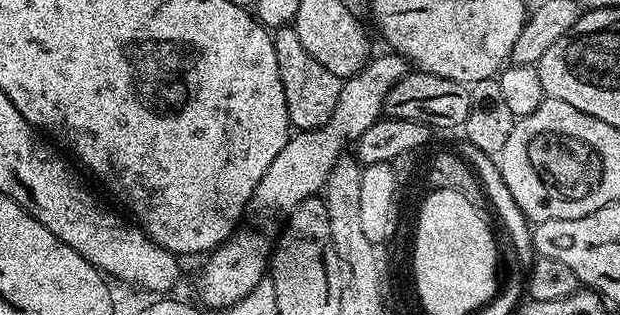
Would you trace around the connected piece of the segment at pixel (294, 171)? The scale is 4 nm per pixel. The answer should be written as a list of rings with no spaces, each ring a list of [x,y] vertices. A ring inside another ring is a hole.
[[[387,51],[384,54],[384,57],[379,57],[376,61],[375,58],[368,60],[363,68],[343,81],[341,95],[337,99],[337,107],[331,118],[322,127],[319,129],[301,129],[288,136],[285,147],[281,147],[281,151],[277,151],[277,159],[273,159],[273,163],[269,163],[269,171],[265,171],[265,175],[261,175],[261,183],[257,183],[257,187],[253,191],[249,206],[252,214],[255,212],[260,213],[263,217],[280,216],[279,218],[282,218],[284,215],[293,212],[306,197],[313,197],[324,192],[324,185],[329,179],[330,172],[333,171],[334,164],[337,163],[339,157],[344,156],[346,149],[343,148],[346,145],[348,148],[352,139],[360,137],[373,122],[380,120],[389,91],[409,72],[408,62],[398,53]]]

